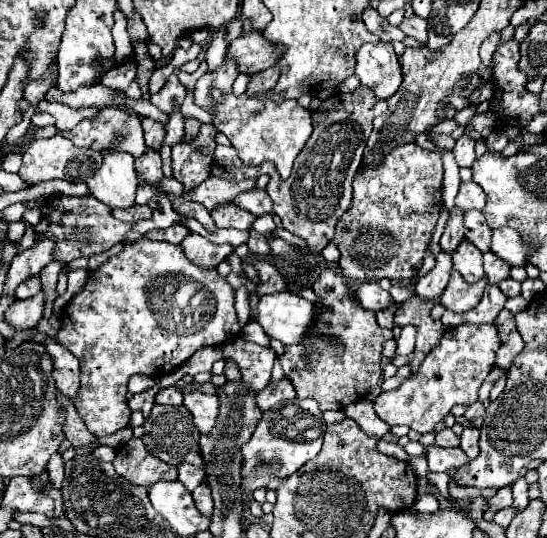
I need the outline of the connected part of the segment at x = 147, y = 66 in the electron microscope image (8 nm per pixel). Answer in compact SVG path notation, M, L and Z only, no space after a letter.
M134 40L134 42L133 47L137 63L136 82L138 82L140 90L142 90L144 100L150 100L148 80L150 80L150 76L154 72L154 60L148 54L148 44L144 44L142 40Z

